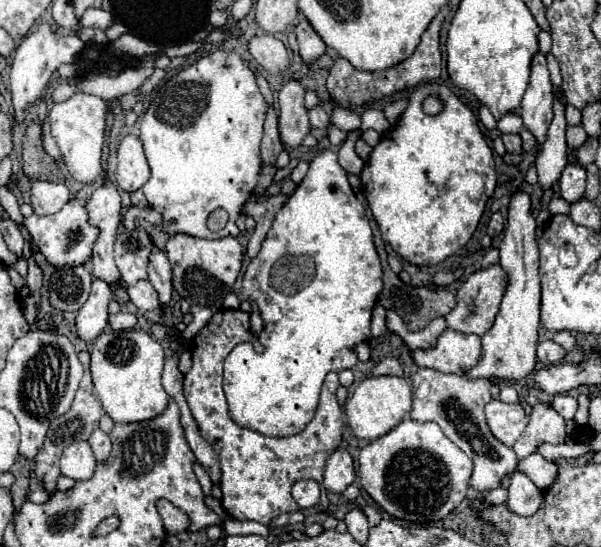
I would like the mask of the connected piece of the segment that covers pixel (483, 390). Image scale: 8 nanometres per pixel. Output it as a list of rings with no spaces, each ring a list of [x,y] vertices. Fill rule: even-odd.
[[[420,368],[410,380],[414,388],[414,404],[410,416],[420,422],[436,422],[442,428],[442,432],[472,458],[474,472],[470,478],[470,486],[474,490],[488,492],[492,488],[500,488],[500,480],[516,470],[518,458],[514,450],[496,440],[486,426],[484,406],[492,400],[492,382],[486,378],[468,380],[464,374],[444,374],[434,368]]]

